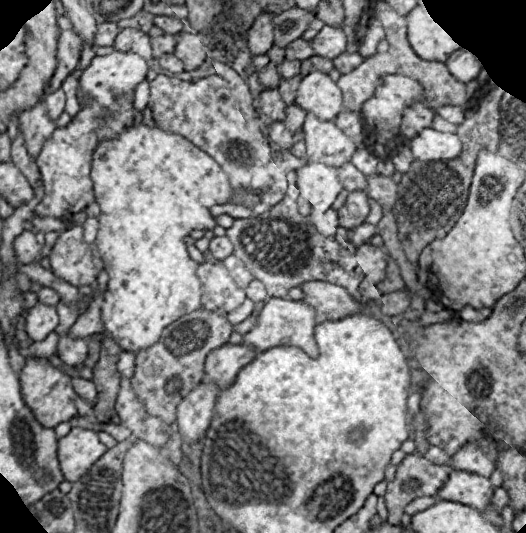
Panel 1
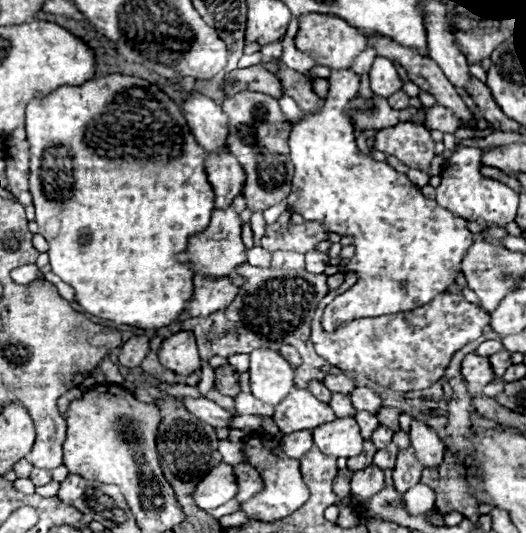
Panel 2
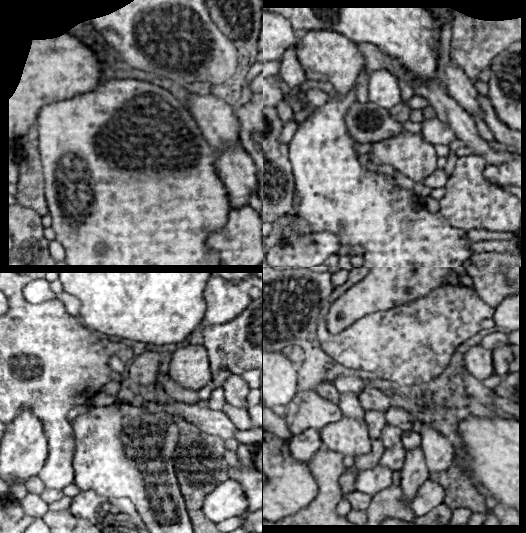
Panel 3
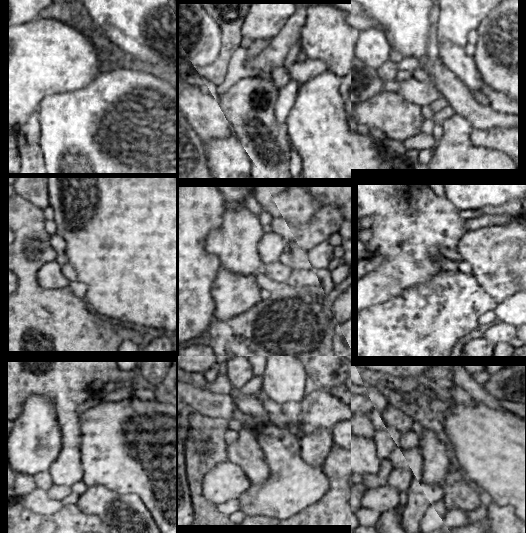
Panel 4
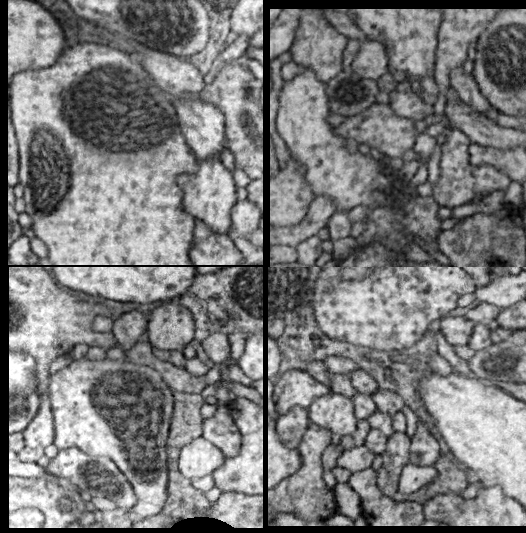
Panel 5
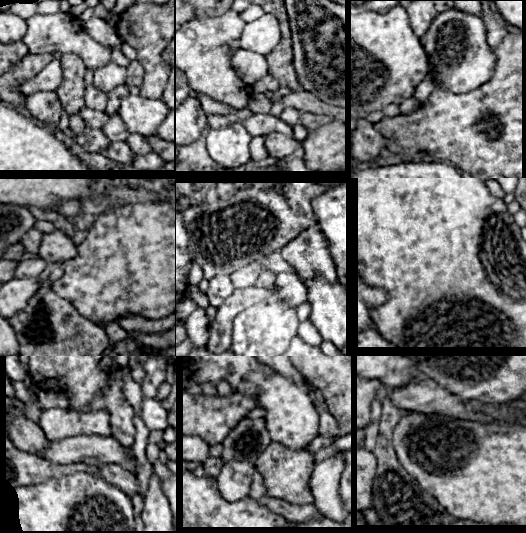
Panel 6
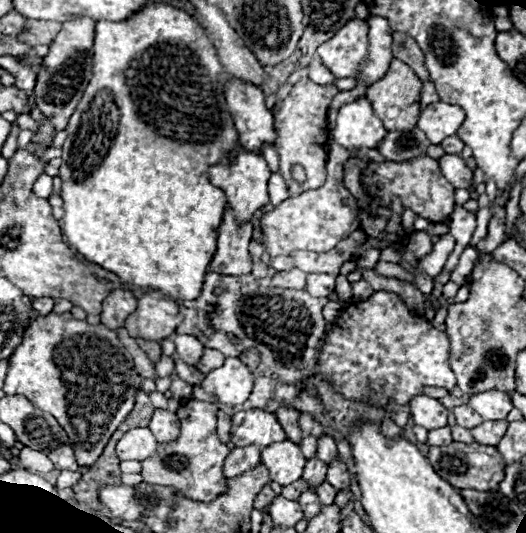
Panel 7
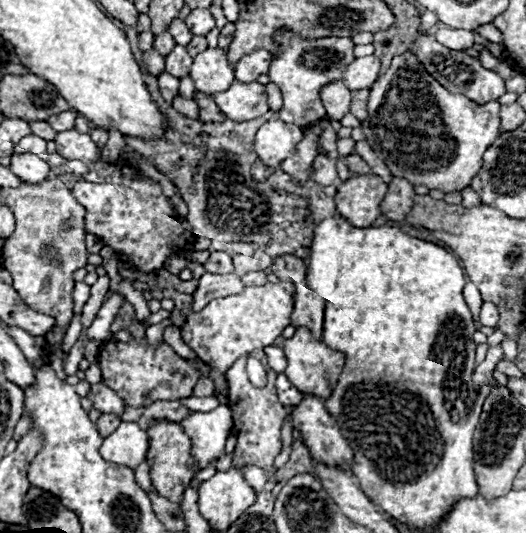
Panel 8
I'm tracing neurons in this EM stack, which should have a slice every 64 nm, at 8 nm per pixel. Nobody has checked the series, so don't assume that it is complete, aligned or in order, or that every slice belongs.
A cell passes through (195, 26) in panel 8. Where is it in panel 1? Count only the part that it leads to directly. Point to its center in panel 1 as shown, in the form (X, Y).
(330, 40)

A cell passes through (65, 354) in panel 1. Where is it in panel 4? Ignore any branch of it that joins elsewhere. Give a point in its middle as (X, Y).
(420, 226)

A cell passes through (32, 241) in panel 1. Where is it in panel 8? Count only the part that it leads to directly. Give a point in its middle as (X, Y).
(106, 400)

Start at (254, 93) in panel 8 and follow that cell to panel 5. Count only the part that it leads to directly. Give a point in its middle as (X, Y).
(297, 389)

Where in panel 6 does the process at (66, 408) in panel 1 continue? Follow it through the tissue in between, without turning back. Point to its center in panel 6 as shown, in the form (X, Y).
(285, 473)

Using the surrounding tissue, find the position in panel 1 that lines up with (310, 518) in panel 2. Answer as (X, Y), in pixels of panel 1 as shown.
(399, 59)

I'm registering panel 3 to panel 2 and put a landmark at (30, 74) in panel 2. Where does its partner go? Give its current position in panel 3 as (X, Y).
(44, 82)

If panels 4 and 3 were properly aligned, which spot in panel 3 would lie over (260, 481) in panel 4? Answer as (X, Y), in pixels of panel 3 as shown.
(255, 499)

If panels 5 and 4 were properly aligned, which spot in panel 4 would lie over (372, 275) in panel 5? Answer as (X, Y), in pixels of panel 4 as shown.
(390, 294)

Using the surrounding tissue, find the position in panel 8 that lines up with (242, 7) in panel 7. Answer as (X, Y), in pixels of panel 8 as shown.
(336, 528)

